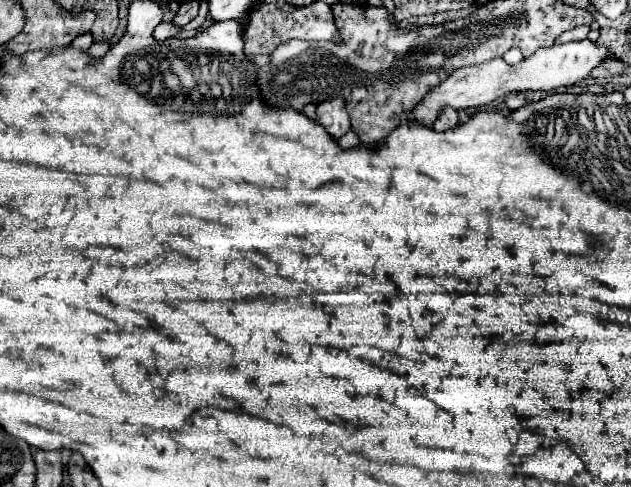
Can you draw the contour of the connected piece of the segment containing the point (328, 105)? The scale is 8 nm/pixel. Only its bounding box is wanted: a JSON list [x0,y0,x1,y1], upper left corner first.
[317,99,349,139]

